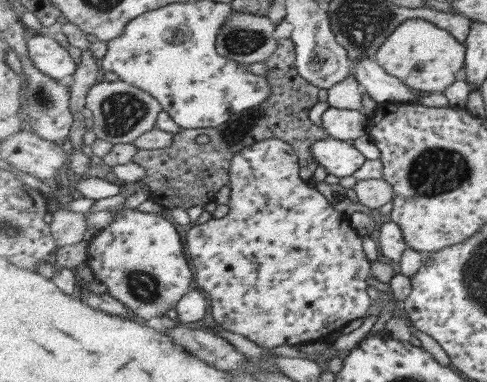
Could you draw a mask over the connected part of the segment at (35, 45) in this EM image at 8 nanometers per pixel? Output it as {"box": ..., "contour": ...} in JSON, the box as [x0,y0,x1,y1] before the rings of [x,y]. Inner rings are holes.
{"box":[28,34,78,82],"contour":[[[36,34],[28,40],[31,59],[46,76],[61,82],[72,78],[78,66],[66,47],[46,35]]]}

